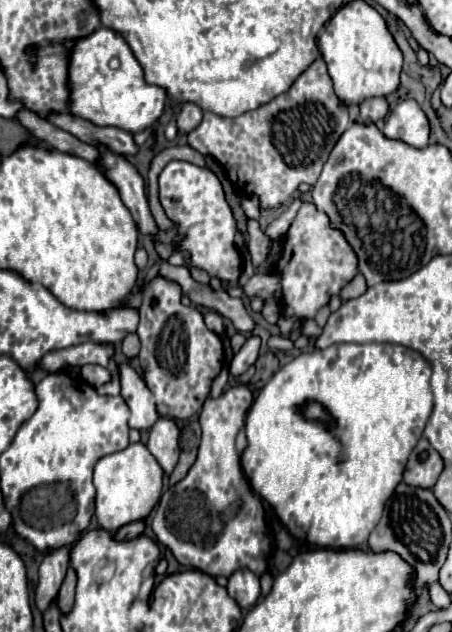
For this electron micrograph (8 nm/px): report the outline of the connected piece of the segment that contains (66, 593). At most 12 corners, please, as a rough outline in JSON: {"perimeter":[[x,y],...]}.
{"perimeter":[[72,568],[56,598],[62,614],[74,606],[76,574]]}

